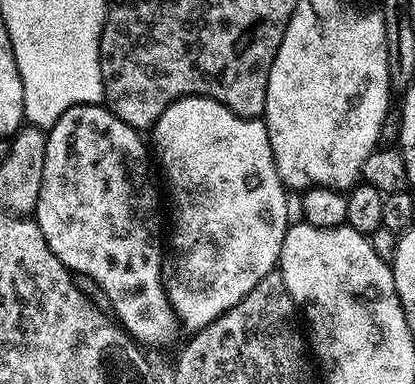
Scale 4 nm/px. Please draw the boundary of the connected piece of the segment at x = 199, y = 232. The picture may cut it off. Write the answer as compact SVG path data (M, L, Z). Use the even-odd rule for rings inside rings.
M199 96L180 98L177 102L171 102L162 112L160 119L156 121L154 127L154 142L174 144L178 136L182 136L182 146L192 146L192 144L196 144L196 148L198 148L198 144L210 144L210 146L212 146L212 144L218 144L218 146L226 146L226 152L228 152L226 170L218 172L218 178L224 178L224 180L218 180L218 204L202 204L200 208L194 206L192 210L186 210L186 218L182 218L182 234L188 234L188 236L180 236L180 230L178 230L178 234L169 233L166 238L166 253L162 258L164 290L168 293L168 303L172 306L176 321L183 327L183 329L185 326L185 328L188 329L188 332L195 332L202 328L206 328L218 316L225 314L231 306L241 302L243 298L256 287L258 280L262 280L265 276L273 273L273 271L277 269L280 260L282 240L286 236L289 227L286 216L286 187L284 183L280 181L280 173L276 171L276 161L272 158L272 145L268 139L267 125L265 125L260 118L242 118L240 115L228 109L227 106L222 105L220 102L216 102L212 98L202 98Z

